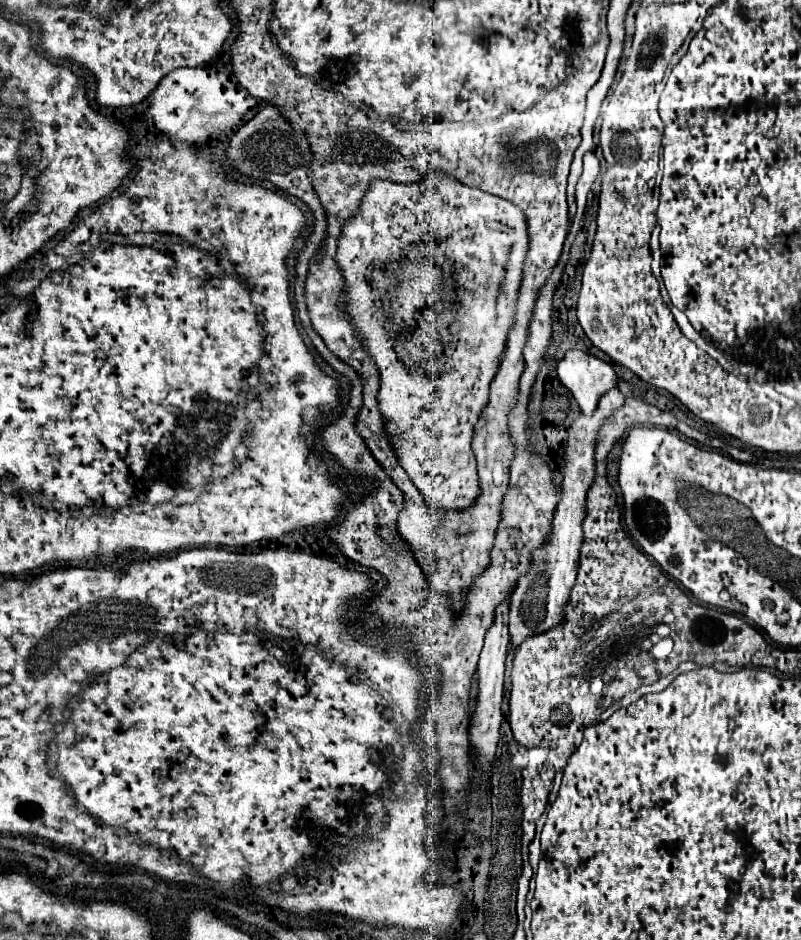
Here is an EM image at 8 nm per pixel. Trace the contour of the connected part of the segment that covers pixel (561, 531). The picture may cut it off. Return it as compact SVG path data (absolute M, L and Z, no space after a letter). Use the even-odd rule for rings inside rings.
M614 386L600 396L594 414L590 414L590 416L580 414L568 428L568 440L564 444L564 458L562 458L562 462L564 462L562 484L558 490L560 500L554 510L548 540L540 548L532 550L530 568L518 580L518 586L512 592L510 642L514 646L522 644L524 638L528 638L528 636L554 628L562 618L560 616L562 606L566 604L568 592L576 580L578 552L580 552L580 540L582 540L580 520L584 518L584 496L588 492L588 484L592 484L592 472L594 472L592 456L594 456L594 444L596 444L596 430L604 422L604 416L608 416L608 412L614 412L616 408L620 408L622 402L624 402L624 394Z

